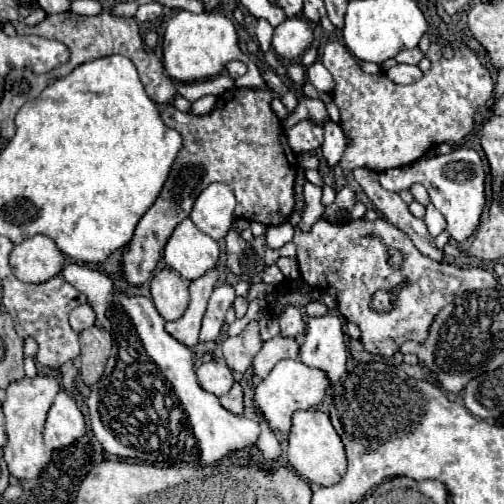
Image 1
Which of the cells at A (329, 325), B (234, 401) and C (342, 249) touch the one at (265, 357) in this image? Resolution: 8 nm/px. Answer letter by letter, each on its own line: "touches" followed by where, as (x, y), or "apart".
A: touches (298, 348)
B: apart
C: apart

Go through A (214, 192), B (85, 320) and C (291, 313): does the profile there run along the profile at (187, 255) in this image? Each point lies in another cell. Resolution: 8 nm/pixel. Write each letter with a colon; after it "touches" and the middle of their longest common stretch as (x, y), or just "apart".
A: touches (203, 232)
B: apart
C: apart

